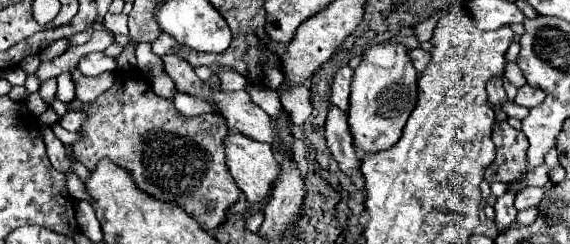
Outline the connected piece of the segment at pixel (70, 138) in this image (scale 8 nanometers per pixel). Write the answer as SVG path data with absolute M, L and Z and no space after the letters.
M53 122L53 124L51 124L51 130L53 130L53 132L55 132L55 136L57 136L59 140L63 140L65 144L73 144L75 140L79 140L79 138L81 138L81 134L79 134L79 132L77 132L77 134L69 134L69 132L65 132L65 130L59 126L59 122Z

